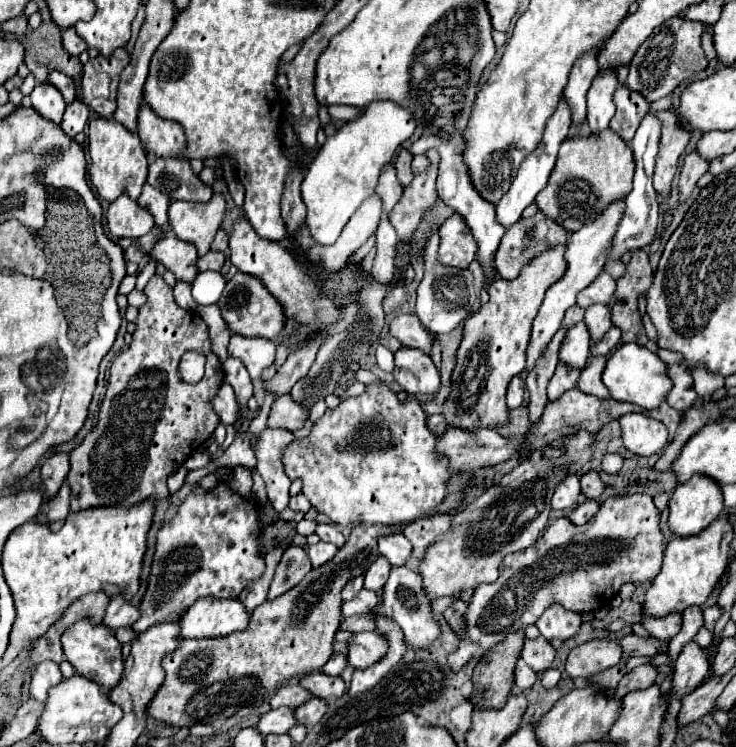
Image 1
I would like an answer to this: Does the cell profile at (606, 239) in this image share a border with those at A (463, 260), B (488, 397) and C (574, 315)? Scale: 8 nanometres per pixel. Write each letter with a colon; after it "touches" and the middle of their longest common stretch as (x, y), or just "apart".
A: apart
B: touches (541, 303)
C: touches (565, 313)

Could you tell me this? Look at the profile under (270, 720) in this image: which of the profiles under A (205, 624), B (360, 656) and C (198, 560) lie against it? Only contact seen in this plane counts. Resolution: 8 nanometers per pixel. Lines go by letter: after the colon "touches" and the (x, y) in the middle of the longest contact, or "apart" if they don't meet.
A: apart
B: apart
C: apart

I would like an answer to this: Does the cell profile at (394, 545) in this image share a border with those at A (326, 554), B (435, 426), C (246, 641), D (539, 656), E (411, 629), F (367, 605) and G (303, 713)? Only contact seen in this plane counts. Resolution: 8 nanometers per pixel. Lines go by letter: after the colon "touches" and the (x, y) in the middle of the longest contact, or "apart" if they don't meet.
A: apart
B: apart
C: touches (386, 537)
D: apart
E: touches (401, 565)
F: apart
G: apart

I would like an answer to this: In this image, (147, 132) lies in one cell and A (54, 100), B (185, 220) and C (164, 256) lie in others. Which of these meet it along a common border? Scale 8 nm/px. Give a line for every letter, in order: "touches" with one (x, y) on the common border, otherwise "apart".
A: apart
B: apart
C: apart

